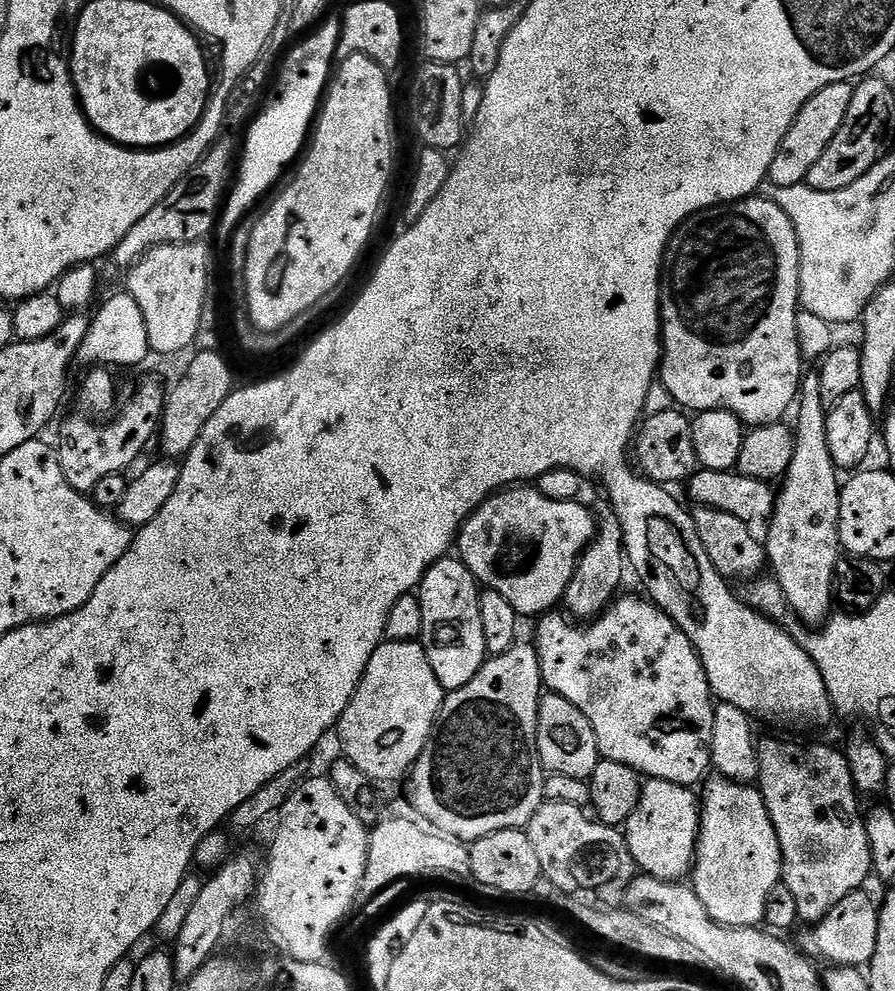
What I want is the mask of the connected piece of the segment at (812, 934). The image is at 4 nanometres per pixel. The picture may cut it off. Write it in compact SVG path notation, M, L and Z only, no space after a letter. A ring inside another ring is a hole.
M857 890L846 894L826 918L815 921L809 932L800 936L799 951L813 961L825 960L828 966L843 966L854 968L871 965L874 958L874 945L878 942L878 914L877 901L867 896L867 891Z

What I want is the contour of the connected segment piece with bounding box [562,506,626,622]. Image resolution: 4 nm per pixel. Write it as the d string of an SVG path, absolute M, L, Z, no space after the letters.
M604 506L604 509L598 512L596 535L584 549L570 578L570 586L566 586L564 591L562 604L563 607L568 607L567 615L580 622L591 622L603 614L621 591L619 588L624 580L624 568L626 572L624 531L611 507Z

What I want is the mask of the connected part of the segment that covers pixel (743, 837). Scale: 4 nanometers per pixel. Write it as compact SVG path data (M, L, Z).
M715 779L703 785L700 836L690 884L702 898L710 918L726 926L754 928L764 924L766 898L770 898L770 890L781 883L784 874L778 834L759 787L738 780Z

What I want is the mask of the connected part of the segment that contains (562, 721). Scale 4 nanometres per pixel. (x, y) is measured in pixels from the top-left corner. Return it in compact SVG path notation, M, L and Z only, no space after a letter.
M551 694L541 695L540 698L538 750L540 761L549 773L570 774L570 778L579 780L588 780L602 759L594 730L590 722L586 722L586 714L582 714L574 702L566 702L566 698Z

